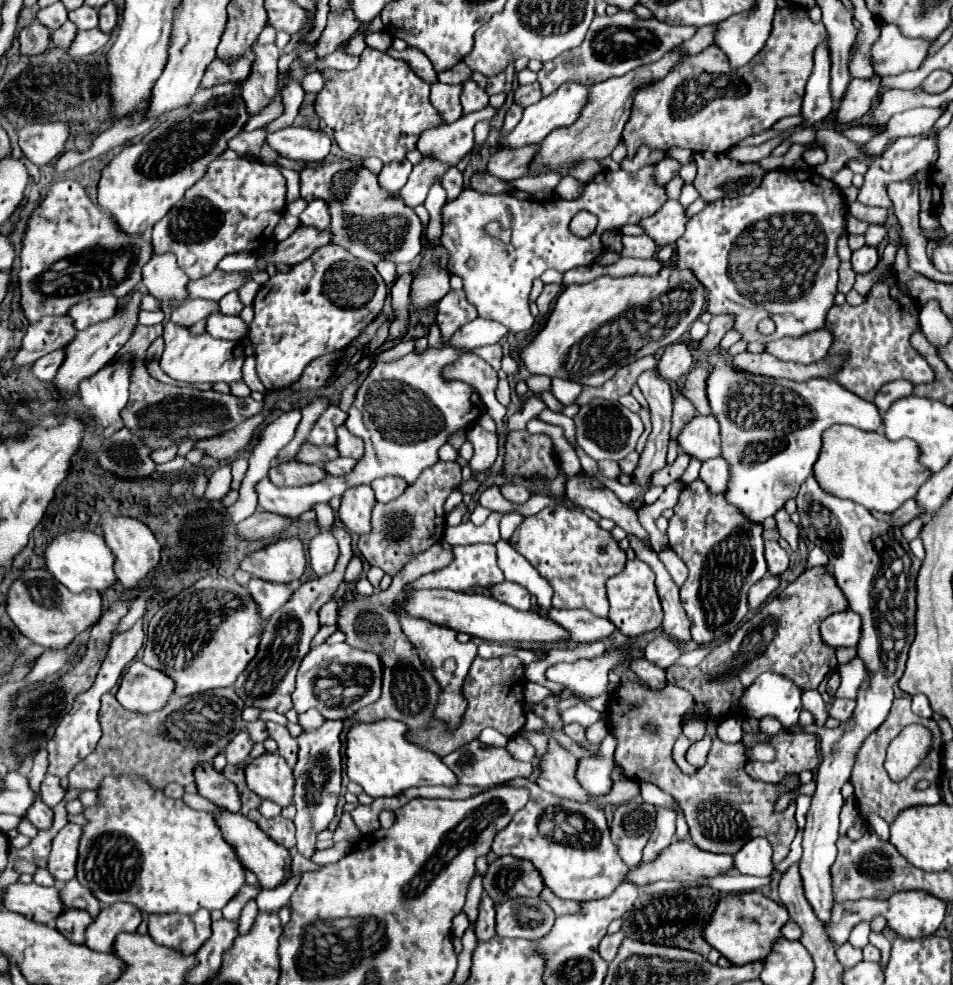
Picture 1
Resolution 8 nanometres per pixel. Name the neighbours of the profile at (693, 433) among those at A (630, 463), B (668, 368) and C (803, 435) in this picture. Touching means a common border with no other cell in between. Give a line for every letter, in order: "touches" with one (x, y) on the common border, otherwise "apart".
A: apart
B: apart
C: touches (720, 431)

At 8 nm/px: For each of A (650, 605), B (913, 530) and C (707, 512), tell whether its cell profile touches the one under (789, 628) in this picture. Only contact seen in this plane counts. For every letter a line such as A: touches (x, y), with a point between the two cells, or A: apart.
A: apart
B: apart
C: touches (733, 631)

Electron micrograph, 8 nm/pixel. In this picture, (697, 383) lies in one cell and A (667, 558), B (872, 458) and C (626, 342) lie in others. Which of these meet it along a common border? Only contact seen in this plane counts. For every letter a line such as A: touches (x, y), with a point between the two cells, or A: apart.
A: apart
B: apart
C: apart

